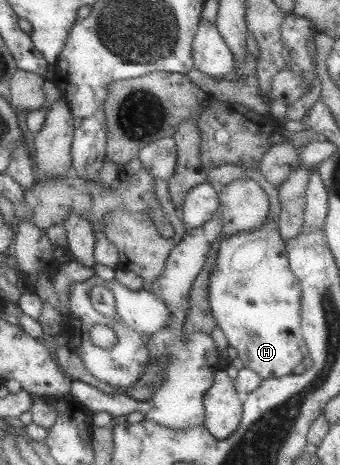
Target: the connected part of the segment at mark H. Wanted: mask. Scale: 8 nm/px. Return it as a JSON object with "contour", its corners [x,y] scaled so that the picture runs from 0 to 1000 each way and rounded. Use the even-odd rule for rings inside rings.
{"contour":[[[806,475],[774,480],[750,497],[715,497],[644,514],[632,574],[621,574],[615,587],[609,643],[671,746],[697,753],[712,789],[744,798],[768,817],[856,809],[891,768],[906,766],[885,718],[885,617],[850,578],[835,518]]]}

